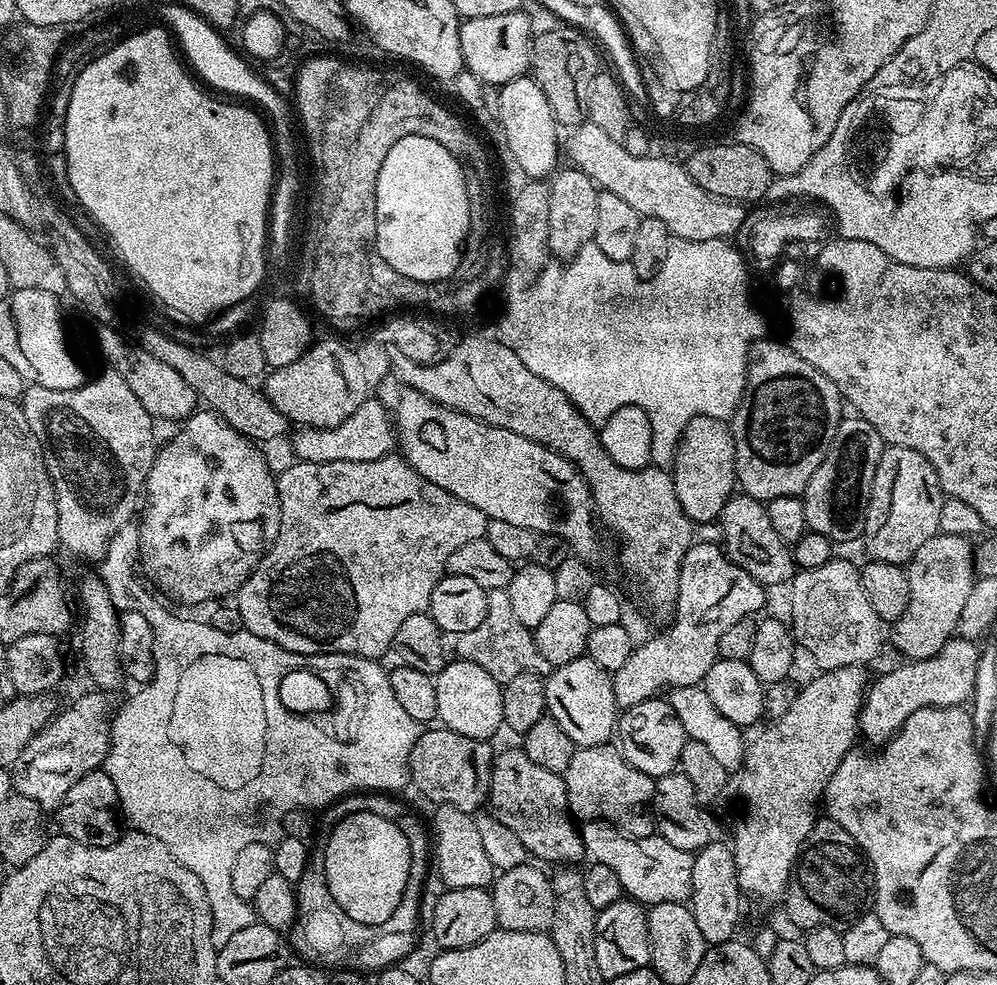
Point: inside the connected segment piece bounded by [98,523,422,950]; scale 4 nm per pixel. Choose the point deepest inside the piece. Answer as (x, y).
(233, 732)

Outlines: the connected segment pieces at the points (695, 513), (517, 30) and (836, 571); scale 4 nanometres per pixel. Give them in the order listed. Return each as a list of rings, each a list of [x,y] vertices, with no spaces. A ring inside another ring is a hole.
[[[709,416],[691,420],[686,430],[682,430],[680,441],[676,444],[676,460],[672,464],[670,475],[684,513],[697,525],[708,524],[711,520],[713,523],[737,487],[731,427],[725,421]]]
[[[523,11],[490,14],[490,18],[467,18],[460,26],[462,58],[465,69],[485,85],[499,86],[525,75],[532,62],[532,24]]]
[[[833,558],[822,566],[797,571],[791,577],[791,584],[792,634],[795,643],[812,655],[817,669],[855,664],[868,666],[879,654],[880,647],[886,644],[886,628],[880,616],[874,614],[870,598],[866,598],[866,590],[860,581],[860,568],[848,560]]]

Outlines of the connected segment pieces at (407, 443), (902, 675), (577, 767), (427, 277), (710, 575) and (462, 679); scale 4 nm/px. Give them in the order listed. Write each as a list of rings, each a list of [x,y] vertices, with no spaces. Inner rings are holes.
[[[391,379],[381,386],[378,399],[394,421],[399,455],[414,471],[434,482],[434,486],[442,486],[442,490],[454,494],[454,498],[462,498],[462,502],[478,506],[489,520],[511,522],[513,526],[526,526],[526,530],[534,530],[538,534],[560,536],[568,541],[569,549],[581,560],[596,562],[600,556],[600,540],[596,537],[598,517],[592,503],[592,490],[575,464],[561,452],[530,442],[530,438],[522,438],[522,434],[510,434],[510,430],[495,428],[452,408],[444,408],[410,385]]]
[[[953,638],[934,654],[925,660],[913,660],[911,662],[900,662],[897,668],[884,672],[880,677],[869,683],[868,690],[864,694],[864,705],[860,707],[860,731],[862,740],[872,746],[883,746],[896,735],[897,730],[914,714],[914,710],[923,708],[958,708],[967,705],[973,699],[975,690],[975,674],[978,671],[979,656],[981,649],[977,641]]]
[[[615,743],[577,747],[574,758],[570,758],[570,766],[566,766],[562,775],[568,795],[568,811],[577,821],[598,820],[611,824],[636,840],[656,832],[656,817],[652,810],[656,780],[630,766]]]
[[[407,136],[394,142],[378,171],[376,188],[378,254],[397,271],[420,283],[439,285],[457,275],[468,232],[468,194],[463,170],[454,155],[431,136]]]
[[[694,542],[682,558],[680,577],[678,578],[678,598],[674,615],[668,629],[661,636],[652,636],[645,644],[637,643],[632,649],[630,659],[617,671],[611,673],[614,686],[614,698],[617,709],[623,710],[630,706],[638,706],[638,702],[657,699],[661,694],[682,686],[703,685],[710,666],[718,659],[720,651],[718,642],[722,642],[722,634],[734,626],[734,622],[749,619],[764,604],[765,585],[755,580],[742,566],[738,566],[728,557],[719,543],[700,544]]]
[[[452,658],[445,663],[442,671],[435,673],[436,693],[438,694],[439,723],[462,738],[491,741],[496,731],[501,731],[504,723],[502,714],[502,686],[482,666],[469,660]]]

